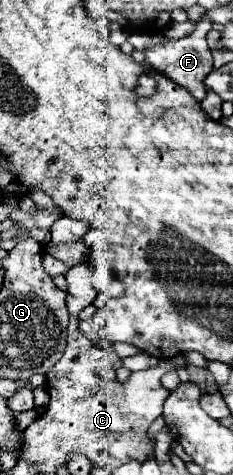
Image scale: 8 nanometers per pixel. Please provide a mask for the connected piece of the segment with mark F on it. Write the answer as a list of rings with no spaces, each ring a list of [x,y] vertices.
[[[203,17],[201,23],[195,27],[195,31],[189,35],[189,37],[183,37],[183,39],[177,39],[177,41],[171,41],[171,43],[157,43],[153,45],[153,37],[151,35],[139,35],[139,33],[133,33],[129,35],[129,43],[139,49],[139,51],[145,51],[147,53],[147,59],[145,63],[153,65],[155,69],[159,69],[161,73],[167,73],[169,79],[173,79],[175,83],[179,83],[181,87],[185,87],[197,101],[203,101],[205,99],[205,85],[203,85],[203,79],[211,73],[211,67],[213,67],[213,55],[211,55],[211,49],[207,47],[207,33],[211,31],[213,27],[213,21]]]

